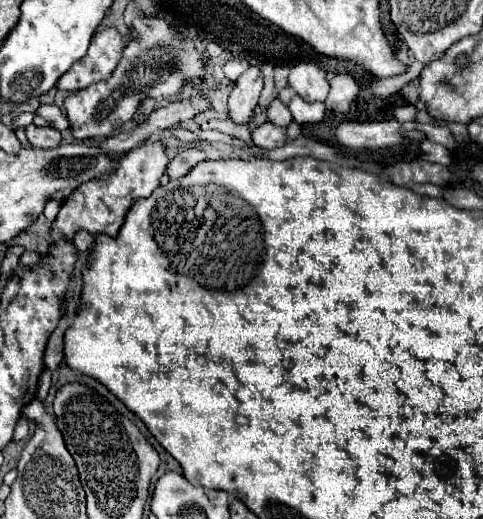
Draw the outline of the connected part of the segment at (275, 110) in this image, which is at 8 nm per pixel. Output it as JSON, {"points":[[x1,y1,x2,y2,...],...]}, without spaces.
{"points":[[274,99,270,103,270,107,266,109,266,121,278,125,278,127,286,127,290,121,292,121,292,115,290,115,290,109,280,101,280,99]]}

